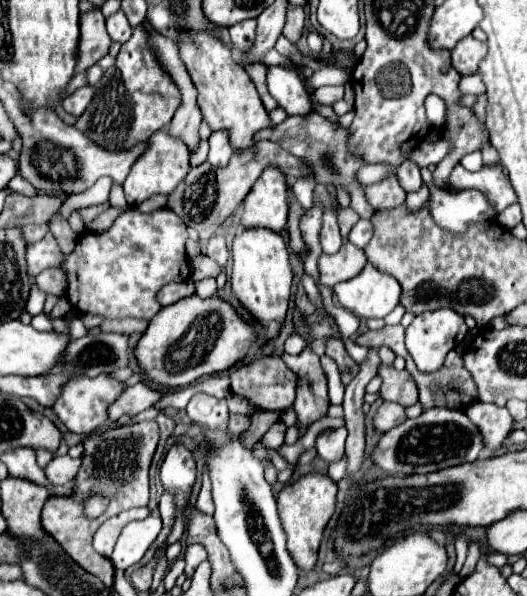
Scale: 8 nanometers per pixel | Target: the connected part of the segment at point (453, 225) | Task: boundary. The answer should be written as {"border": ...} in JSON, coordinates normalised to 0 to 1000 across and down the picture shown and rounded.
{"border":[[[799,282],[799,295],[814,315],[818,366],[841,389],[879,396],[894,376],[939,362],[939,356],[932,356],[932,342],[924,342],[924,332],[917,332],[917,326],[901,319],[875,319],[867,326],[856,326],[841,315],[825,315],[825,302],[814,282]]]}

